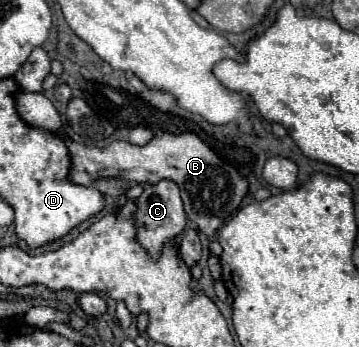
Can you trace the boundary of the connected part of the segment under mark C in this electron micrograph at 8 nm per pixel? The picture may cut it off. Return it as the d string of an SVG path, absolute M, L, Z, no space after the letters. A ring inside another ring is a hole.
M159 181L155 185L145 185L143 193L135 199L137 211L133 213L133 221L137 223L137 241L143 249L147 249L153 261L159 259L167 241L173 241L187 223L187 215L183 211L183 201L179 195L179 187L173 181Z

